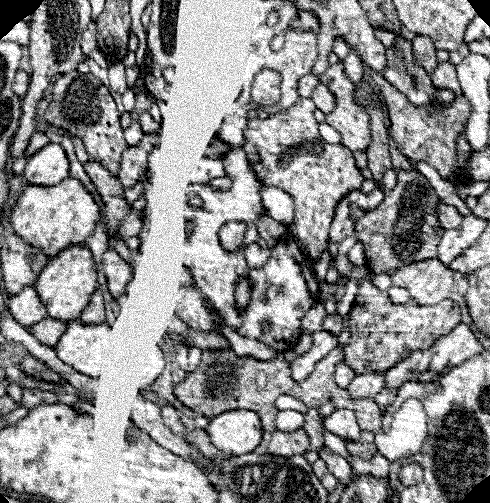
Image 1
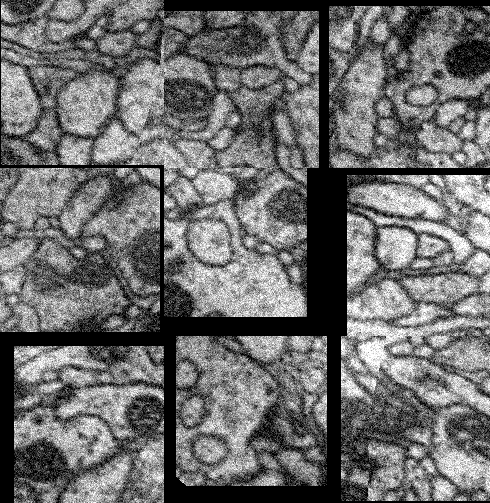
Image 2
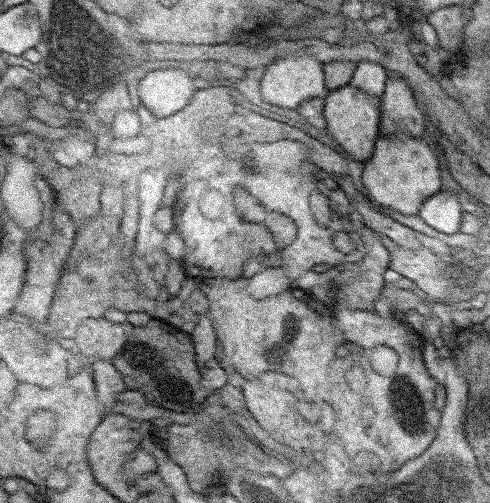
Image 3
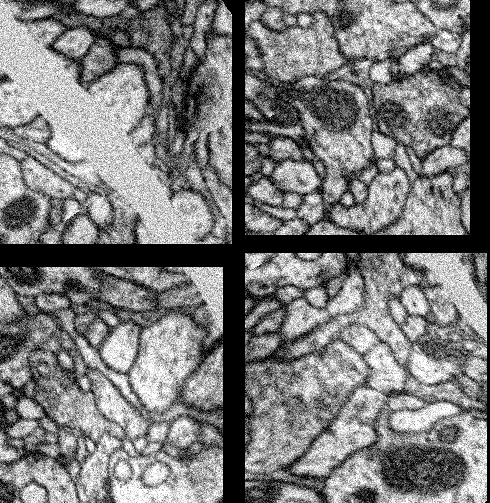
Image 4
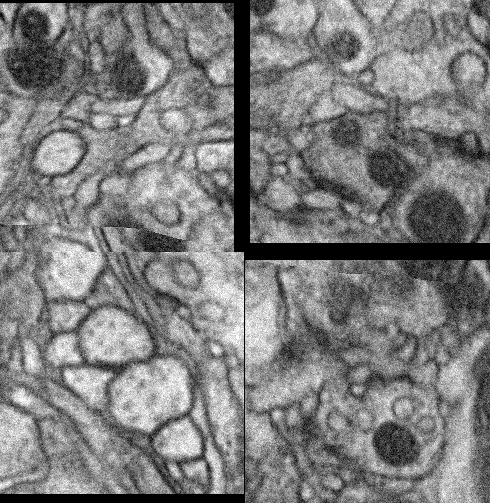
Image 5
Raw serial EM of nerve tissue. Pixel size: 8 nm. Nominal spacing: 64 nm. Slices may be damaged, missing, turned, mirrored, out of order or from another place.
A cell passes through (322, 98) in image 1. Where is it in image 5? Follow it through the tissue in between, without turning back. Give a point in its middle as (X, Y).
(408, 352)

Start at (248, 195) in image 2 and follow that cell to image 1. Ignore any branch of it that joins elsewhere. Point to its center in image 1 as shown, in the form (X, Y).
(286, 146)

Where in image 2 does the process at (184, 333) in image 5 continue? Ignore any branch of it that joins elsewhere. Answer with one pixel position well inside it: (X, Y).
(117, 44)

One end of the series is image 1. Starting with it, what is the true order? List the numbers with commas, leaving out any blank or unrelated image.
1, 3, 4, 5, 2

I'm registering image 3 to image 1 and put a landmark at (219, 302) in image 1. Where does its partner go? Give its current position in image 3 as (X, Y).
(258, 179)

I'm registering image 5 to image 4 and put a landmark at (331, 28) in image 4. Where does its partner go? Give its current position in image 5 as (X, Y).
(378, 299)

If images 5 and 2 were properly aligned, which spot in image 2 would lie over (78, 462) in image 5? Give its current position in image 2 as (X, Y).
(368, 335)

